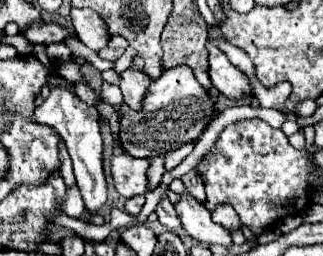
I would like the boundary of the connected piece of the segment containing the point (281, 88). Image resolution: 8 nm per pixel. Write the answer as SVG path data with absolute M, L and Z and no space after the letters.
M255 77L248 79L253 88L254 96L259 100L261 106L273 106L275 110L281 110L283 102L291 94L291 84L289 82L281 82L275 88L269 88L267 90Z

